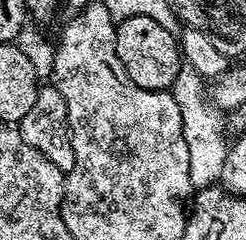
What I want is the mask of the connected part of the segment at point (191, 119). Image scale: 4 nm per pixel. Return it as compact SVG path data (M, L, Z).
M180 68L171 92L181 110L182 131L185 134L185 143L188 144L189 150L191 186L196 190L210 188L218 182L221 168L224 166L225 155L229 148L224 114L218 106L208 103L205 96L204 80L189 68Z

